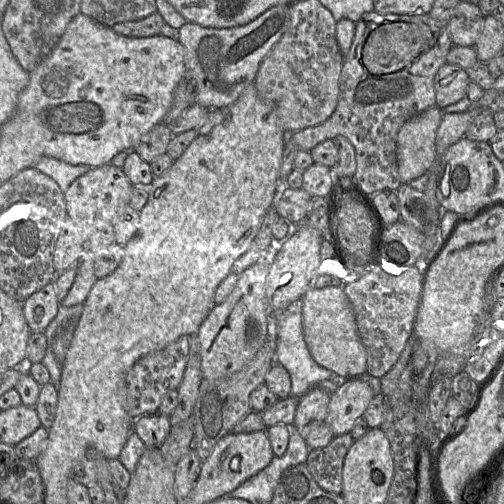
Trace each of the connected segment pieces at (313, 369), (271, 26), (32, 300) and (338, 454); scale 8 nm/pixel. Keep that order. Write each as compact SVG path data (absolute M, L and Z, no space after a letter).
M296 304L281 312L272 312L274 335L277 339L275 359L286 368L291 377L291 396L301 398L311 388L317 386L322 381L337 381L339 386L343 385L348 379L339 378L333 371L328 370L313 359L307 344L304 340L302 312L300 305Z
M290 4L276 5L253 21L231 28L208 28L186 22L178 29L185 49L185 78L196 82L195 102L207 109L233 104L252 83L263 59L280 40L290 22Z
M50 281L23 302L23 311L30 331L44 332L58 313L60 303L55 281Z
M346 433L335 436L326 447L309 450L306 467L323 490L341 495L344 460L354 441L352 435Z

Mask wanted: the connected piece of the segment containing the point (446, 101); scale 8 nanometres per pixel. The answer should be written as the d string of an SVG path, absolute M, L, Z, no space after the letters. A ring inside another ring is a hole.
M444 64L434 79L436 106L443 109L467 97L469 83L470 78L465 69Z

